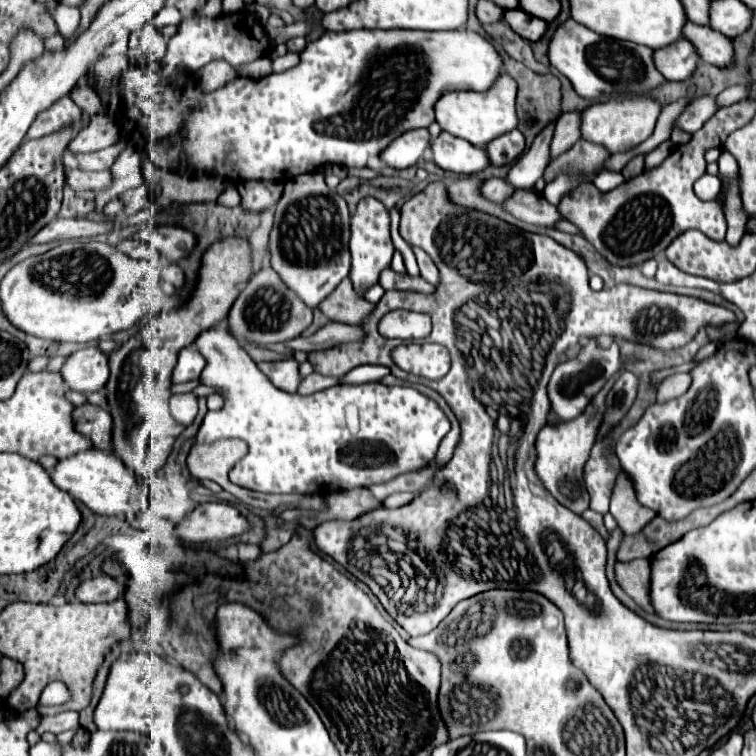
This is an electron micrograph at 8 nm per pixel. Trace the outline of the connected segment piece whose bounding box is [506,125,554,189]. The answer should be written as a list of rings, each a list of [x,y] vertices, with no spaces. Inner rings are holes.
[[[554,125],[552,129],[544,129],[544,133],[536,137],[532,147],[512,165],[506,181],[514,189],[532,189],[534,183],[544,175],[544,169],[548,165],[548,145],[552,139],[552,131]]]

